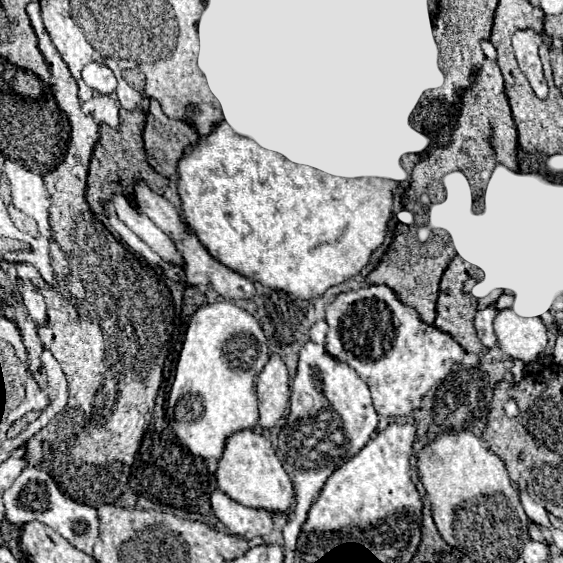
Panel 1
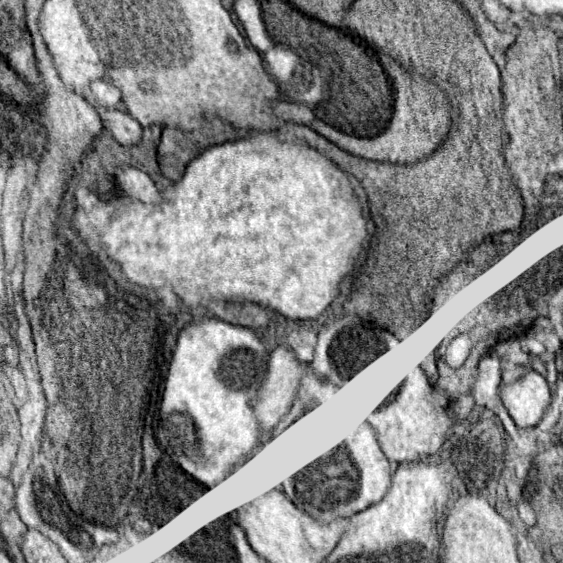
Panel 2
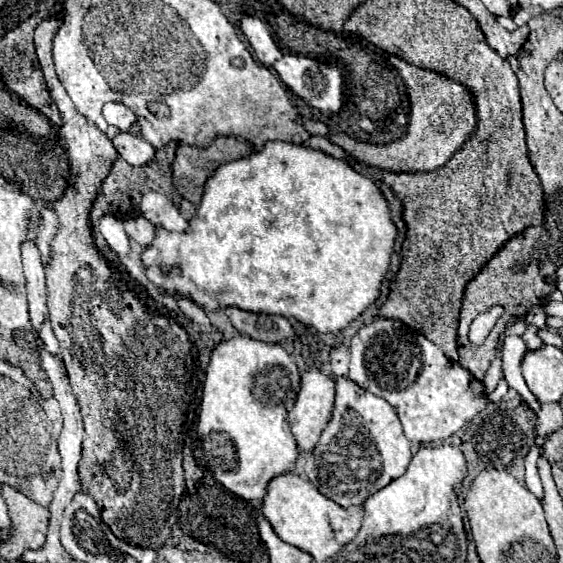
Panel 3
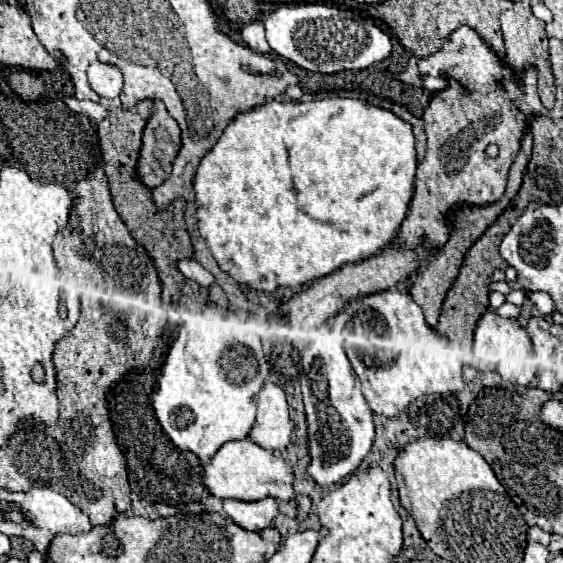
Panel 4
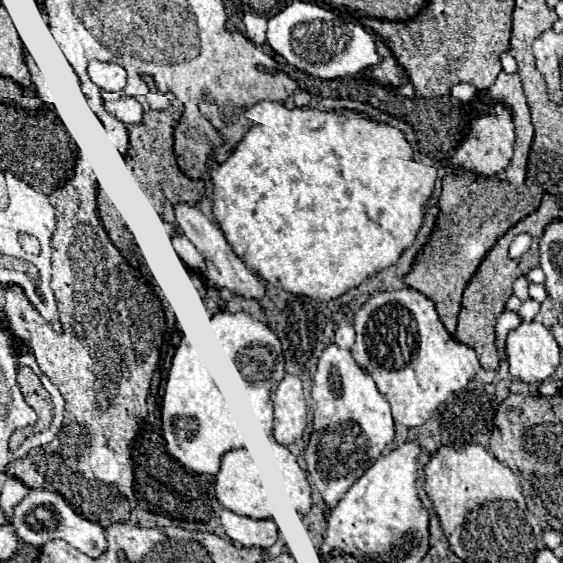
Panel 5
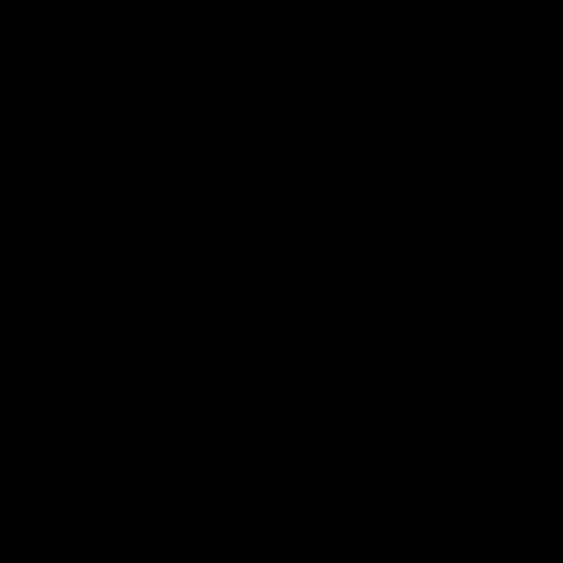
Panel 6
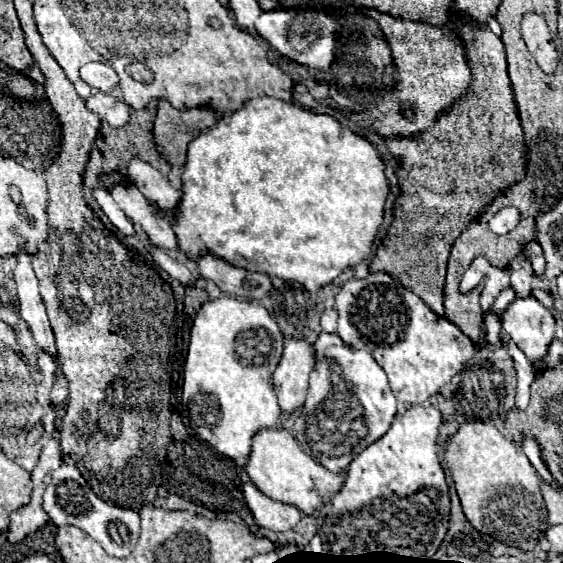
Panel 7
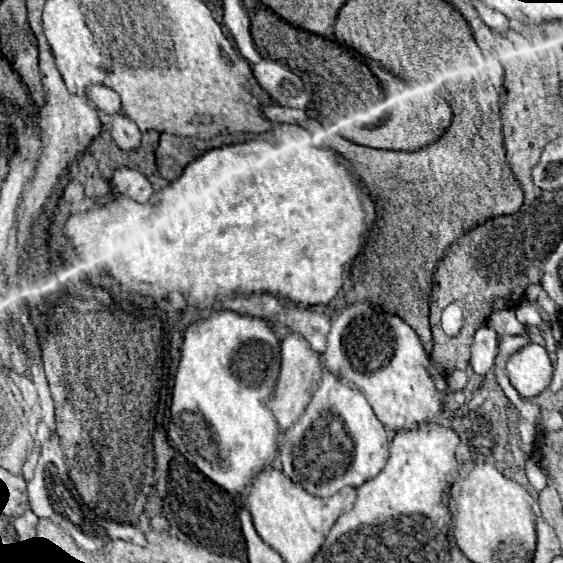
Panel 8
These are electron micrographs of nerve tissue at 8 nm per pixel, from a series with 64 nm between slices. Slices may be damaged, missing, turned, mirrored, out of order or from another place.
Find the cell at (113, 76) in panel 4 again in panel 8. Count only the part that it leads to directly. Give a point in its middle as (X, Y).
(108, 100)

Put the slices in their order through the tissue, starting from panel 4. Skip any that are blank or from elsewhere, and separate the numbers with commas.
4, 5, 1, 7, 3, 2, 8

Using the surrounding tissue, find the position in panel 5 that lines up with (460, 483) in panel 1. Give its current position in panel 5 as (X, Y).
(475, 498)

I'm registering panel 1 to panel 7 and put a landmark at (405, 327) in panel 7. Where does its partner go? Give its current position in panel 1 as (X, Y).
(391, 341)

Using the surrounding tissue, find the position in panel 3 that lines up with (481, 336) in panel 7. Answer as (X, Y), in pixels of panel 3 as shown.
(495, 379)

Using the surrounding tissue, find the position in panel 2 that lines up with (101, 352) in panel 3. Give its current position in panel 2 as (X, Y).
(70, 323)

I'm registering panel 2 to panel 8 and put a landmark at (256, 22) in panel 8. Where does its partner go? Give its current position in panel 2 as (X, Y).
(268, 10)

